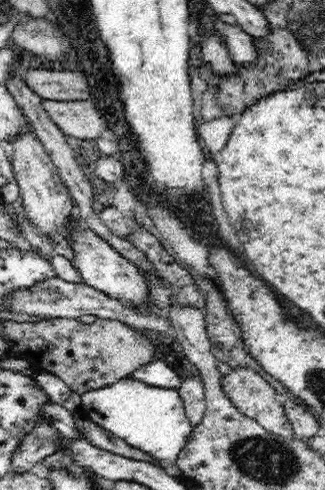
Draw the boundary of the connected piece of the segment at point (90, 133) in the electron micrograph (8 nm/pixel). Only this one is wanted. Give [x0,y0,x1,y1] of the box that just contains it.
[43,100,108,140]

